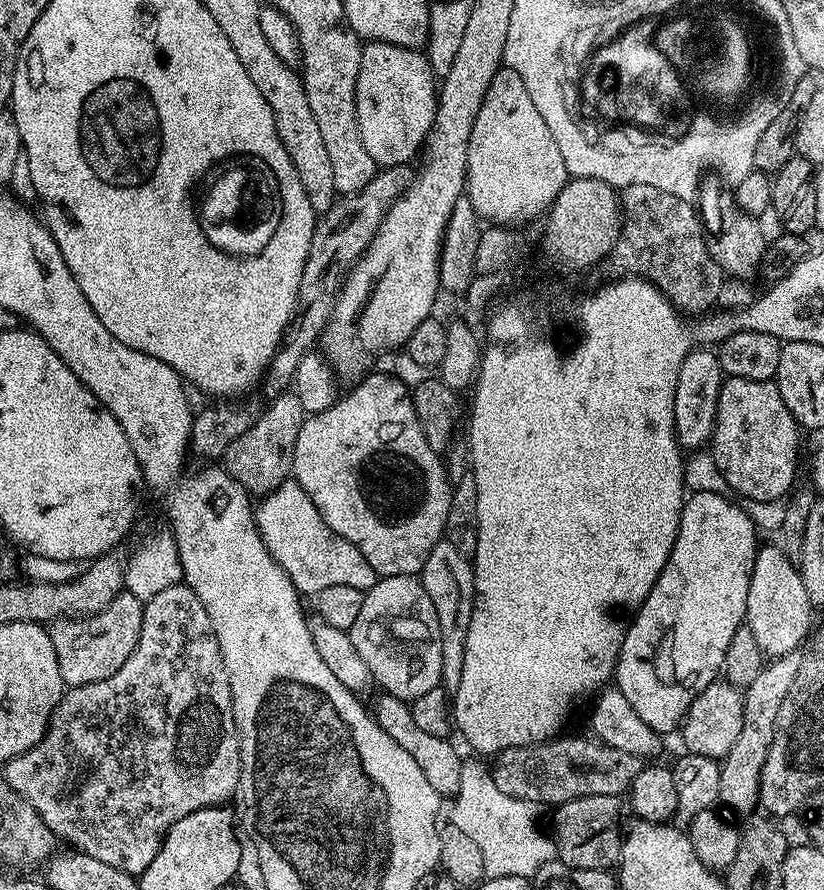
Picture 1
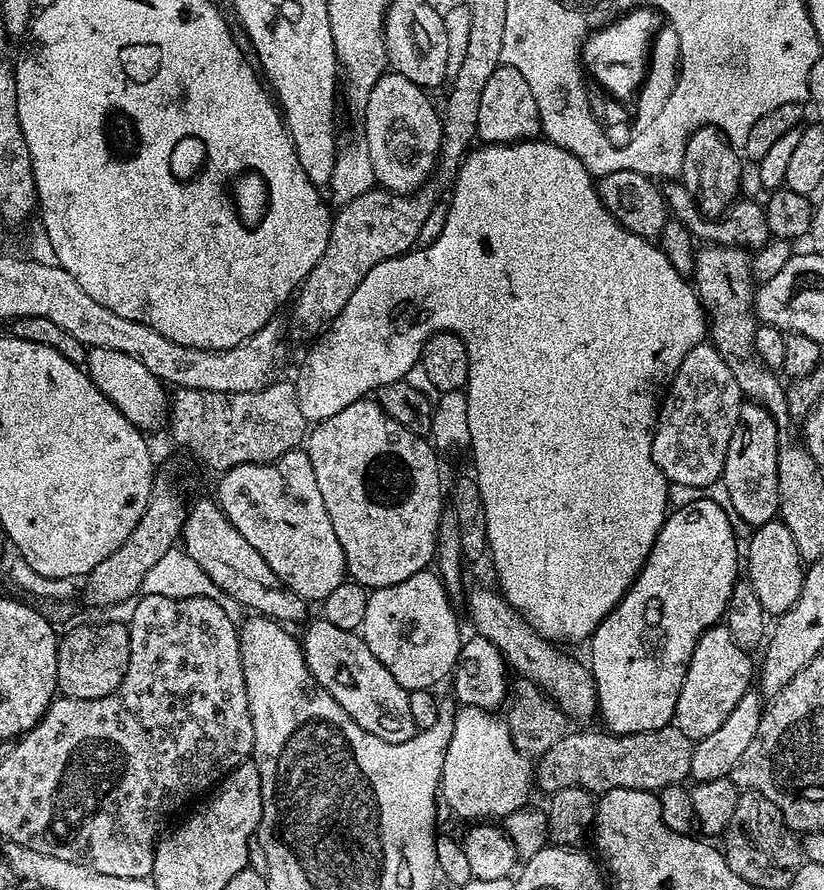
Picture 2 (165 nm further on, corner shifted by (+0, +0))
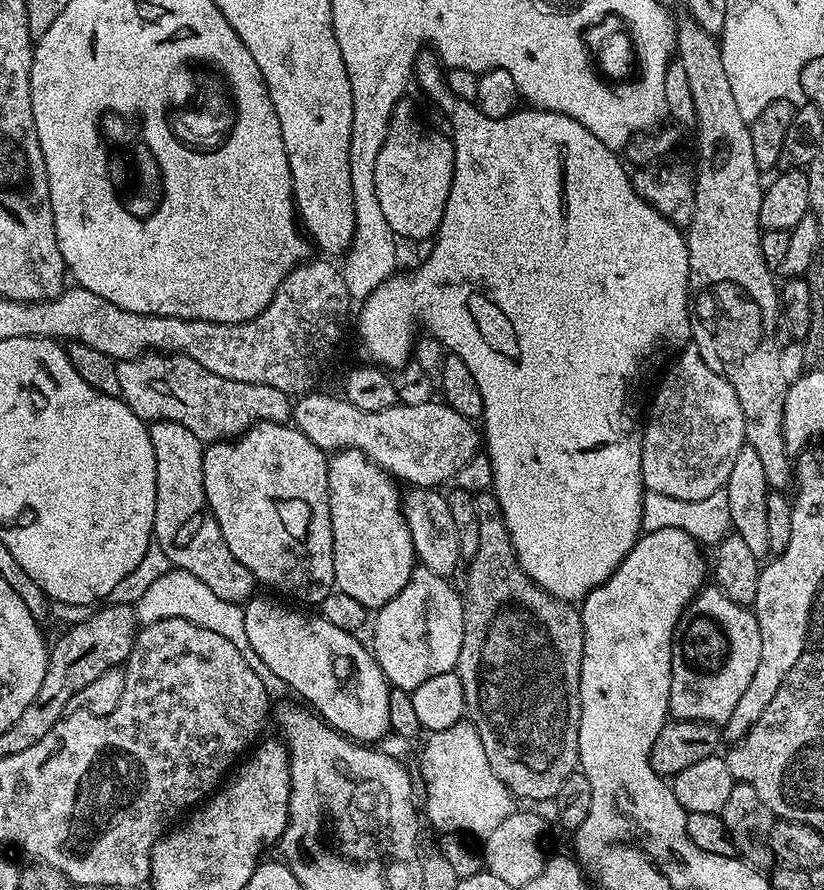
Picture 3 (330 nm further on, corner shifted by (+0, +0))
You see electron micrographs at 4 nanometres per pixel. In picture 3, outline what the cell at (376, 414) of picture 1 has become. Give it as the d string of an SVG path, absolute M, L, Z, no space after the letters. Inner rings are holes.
M341 448L328 456L328 501L330 502L330 526L334 546L335 591L350 594L369 610L379 610L390 602L410 582L412 571L418 566L414 542L406 526L402 507L402 492L397 481L383 468L379 468L366 454L353 448Z

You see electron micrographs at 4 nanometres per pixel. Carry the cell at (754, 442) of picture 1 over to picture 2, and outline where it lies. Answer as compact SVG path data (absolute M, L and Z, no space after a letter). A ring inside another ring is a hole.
M741 403L738 422L734 426L734 434L730 438L730 450L726 450L726 466L722 482L726 486L726 494L730 494L731 504L734 505L735 519L746 521L752 530L777 519L780 515L780 495L778 494L780 434L781 429L776 427L775 418L761 404Z

